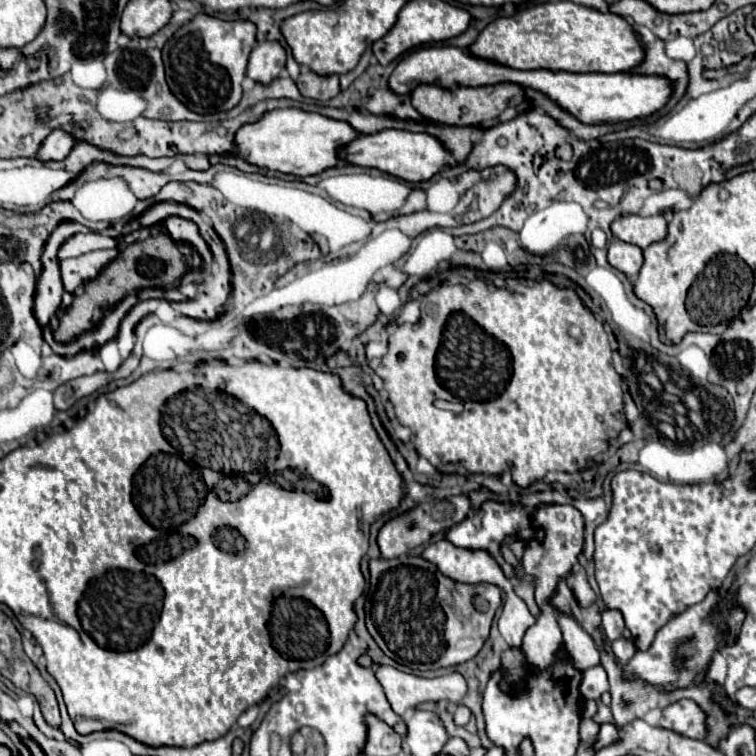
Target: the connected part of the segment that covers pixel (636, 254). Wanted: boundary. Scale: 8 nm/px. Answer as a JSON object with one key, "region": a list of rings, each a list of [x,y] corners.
{"region":[[[612,240],[608,246],[608,264],[626,274],[630,282],[634,282],[642,268],[642,250],[636,248],[634,244]]]}

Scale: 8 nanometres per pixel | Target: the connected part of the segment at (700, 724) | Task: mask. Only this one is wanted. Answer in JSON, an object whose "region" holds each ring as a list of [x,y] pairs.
{"region":[[[680,700],[676,704],[670,704],[662,710],[660,726],[662,728],[676,728],[682,736],[692,736],[694,740],[704,738],[704,714],[692,700]]]}

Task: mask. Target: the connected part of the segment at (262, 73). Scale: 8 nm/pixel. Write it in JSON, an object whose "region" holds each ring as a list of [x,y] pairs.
{"region":[[[276,40],[258,42],[248,60],[248,76],[256,82],[268,84],[278,78],[280,70],[286,64],[286,50]]]}

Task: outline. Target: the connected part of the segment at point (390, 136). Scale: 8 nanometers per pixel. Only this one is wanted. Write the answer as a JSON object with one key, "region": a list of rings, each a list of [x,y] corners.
{"region":[[[382,130],[378,134],[364,134],[340,150],[340,158],[344,162],[378,168],[386,174],[392,174],[392,176],[402,178],[412,184],[426,182],[440,170],[446,170],[448,156],[450,156],[450,152],[438,138],[434,138],[426,132],[408,132],[408,130]]]}

